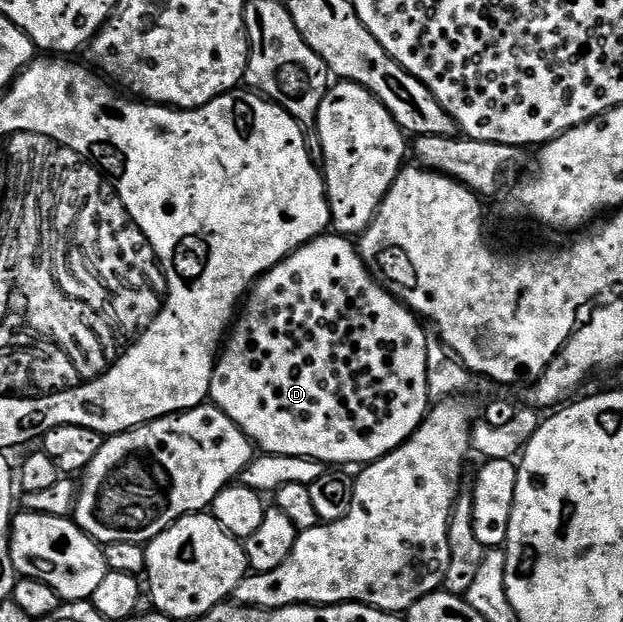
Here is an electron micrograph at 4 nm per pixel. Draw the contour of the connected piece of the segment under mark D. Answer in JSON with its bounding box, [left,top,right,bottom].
[210,233,429,465]

